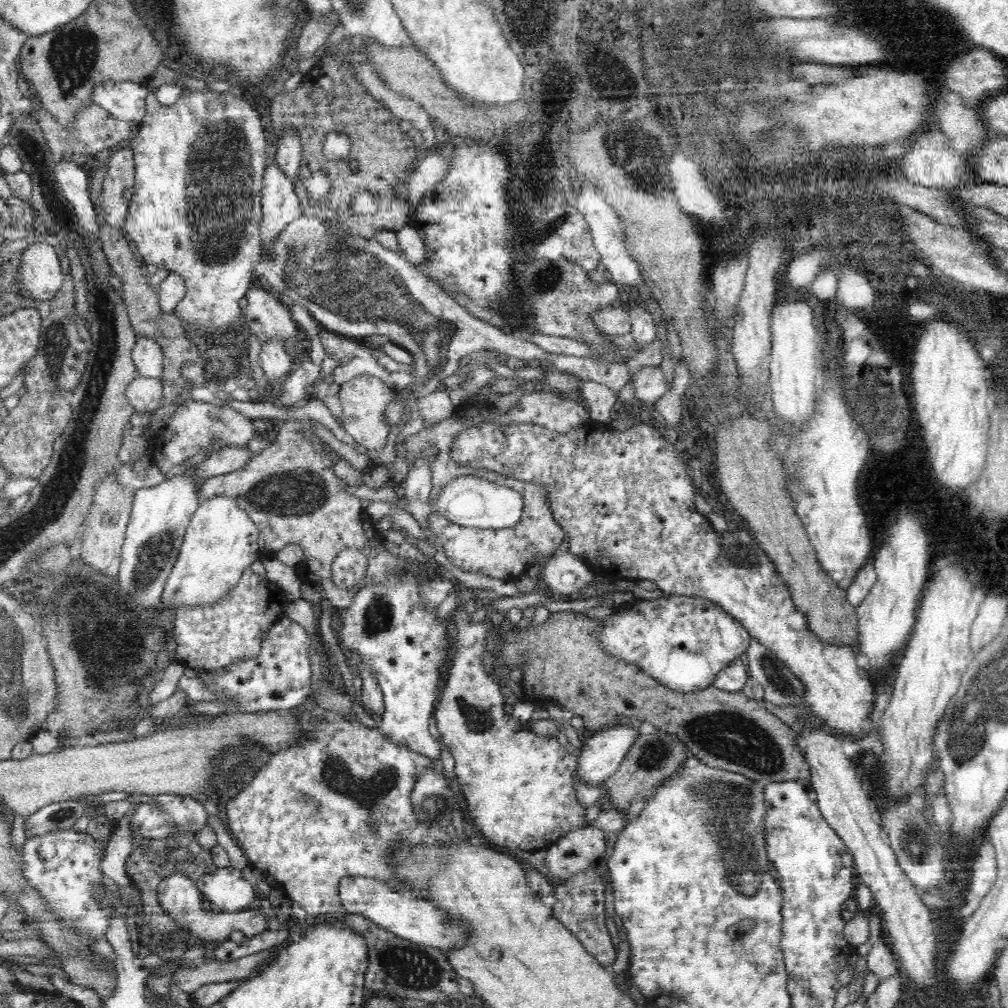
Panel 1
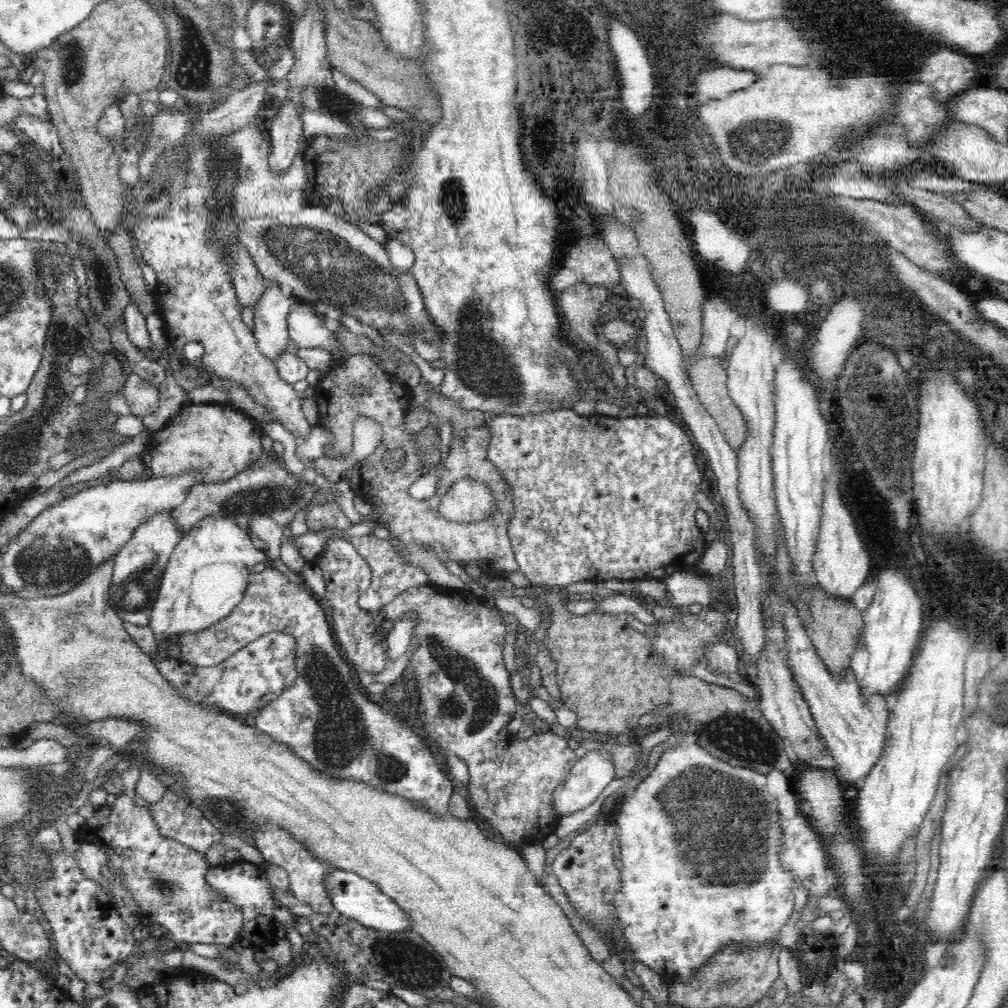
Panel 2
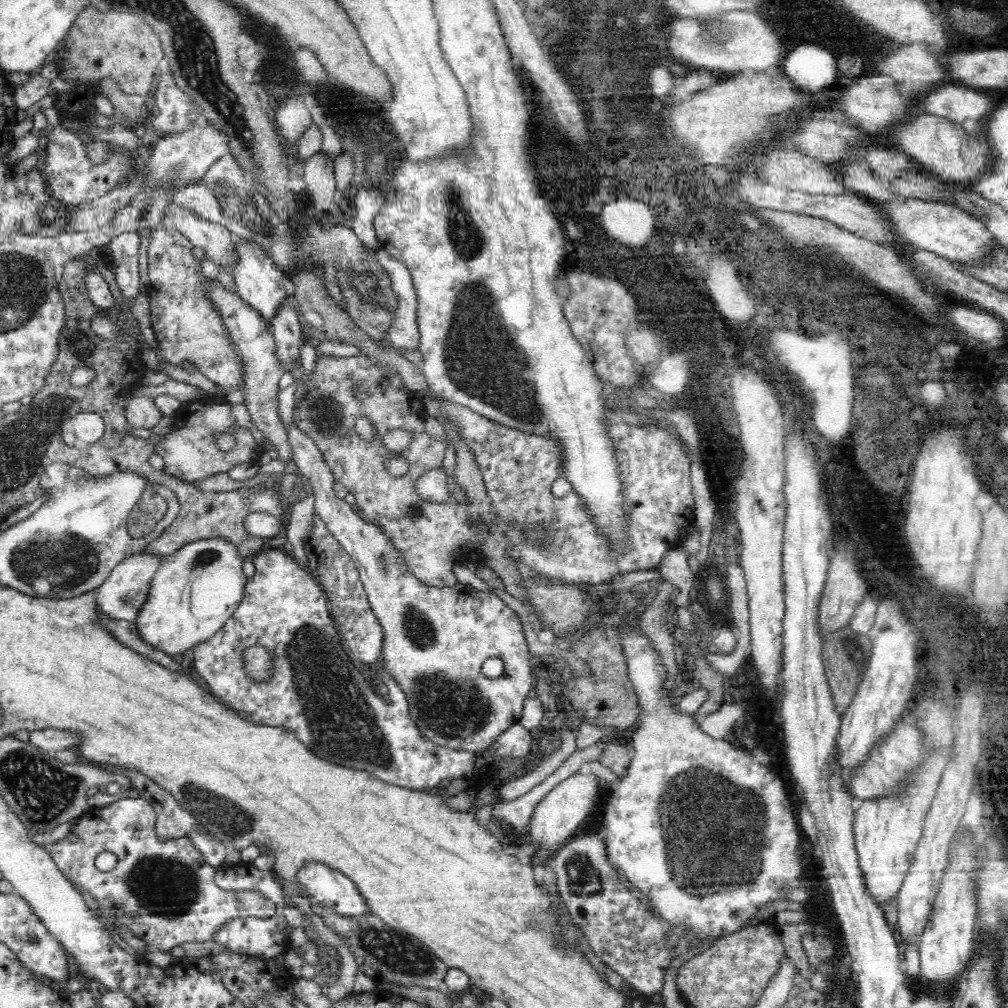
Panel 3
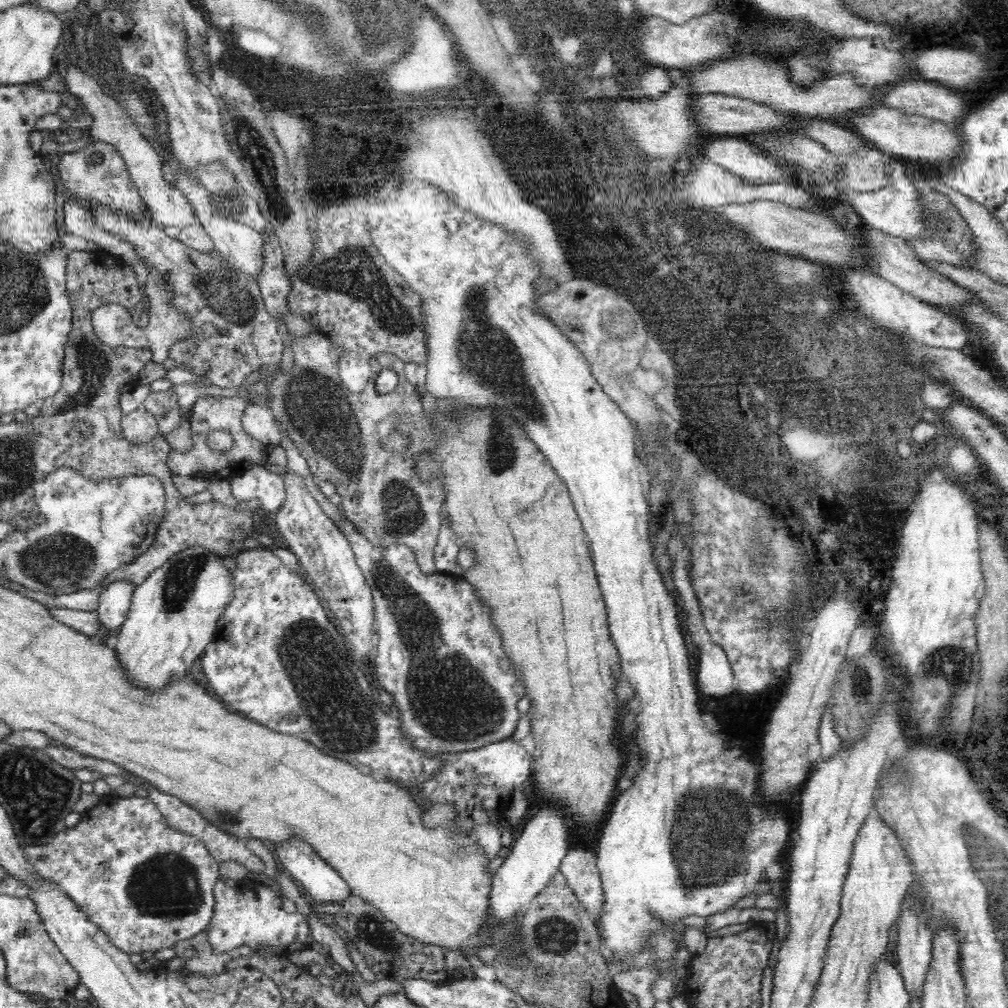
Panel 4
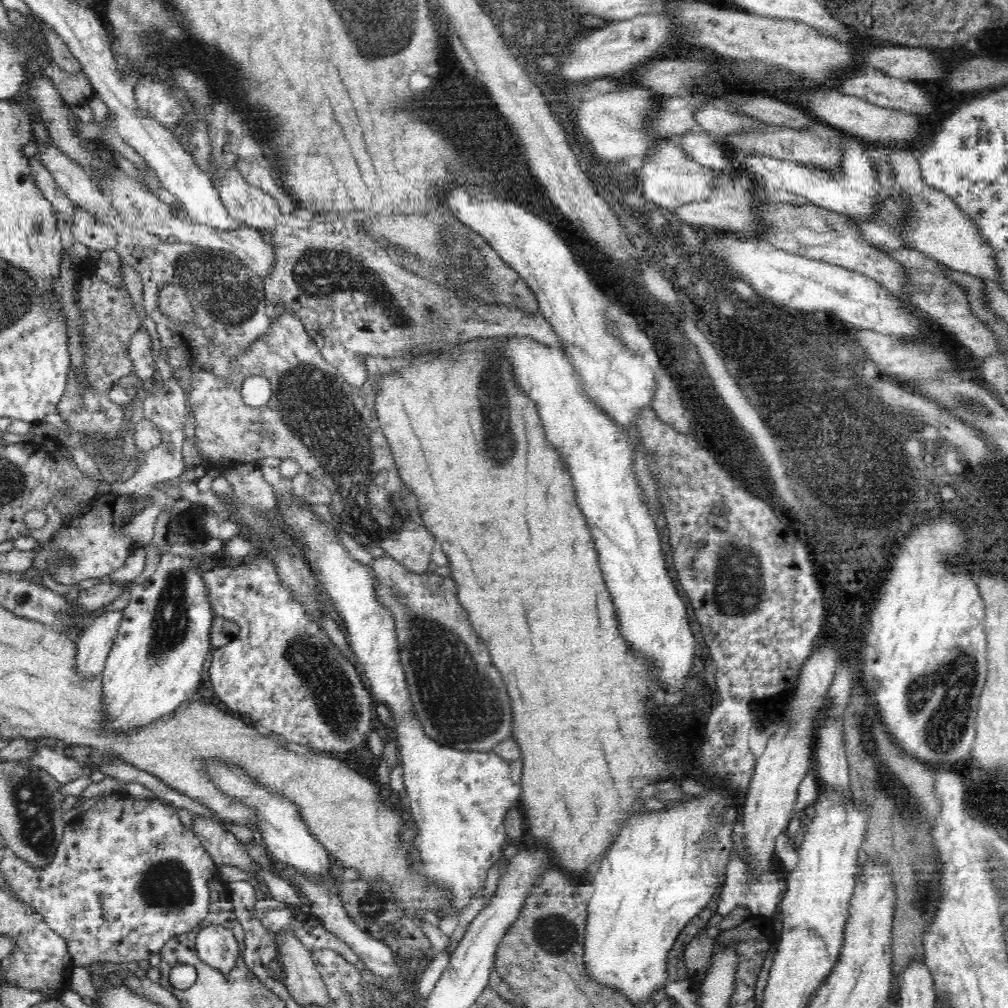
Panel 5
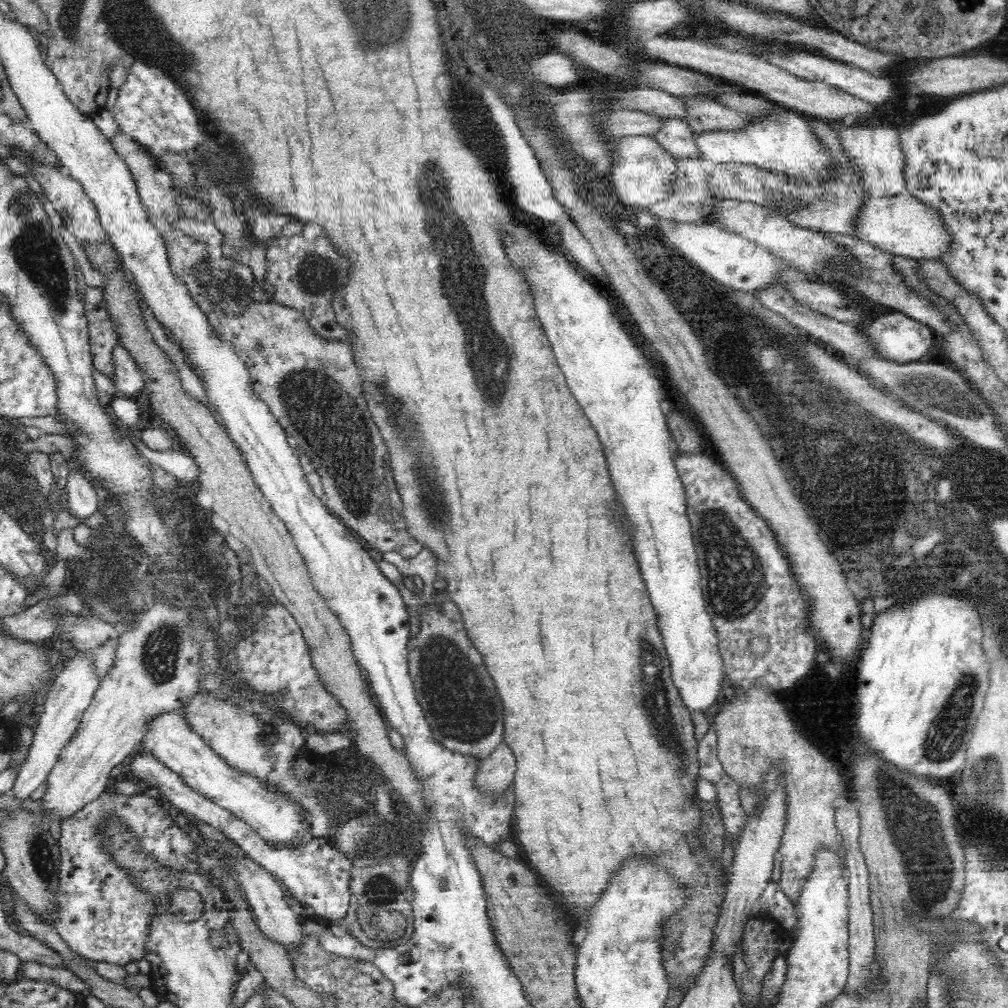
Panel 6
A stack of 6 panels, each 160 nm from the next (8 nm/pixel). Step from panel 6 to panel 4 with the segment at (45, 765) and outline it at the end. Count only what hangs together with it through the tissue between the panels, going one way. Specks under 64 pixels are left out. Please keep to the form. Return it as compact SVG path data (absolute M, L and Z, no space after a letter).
M116 582L110 584L104 594L99 594L99 608L97 614L100 620L100 635L92 636L96 644L112 646L114 632L119 630L126 621L131 606L131 599L135 590L130 582Z

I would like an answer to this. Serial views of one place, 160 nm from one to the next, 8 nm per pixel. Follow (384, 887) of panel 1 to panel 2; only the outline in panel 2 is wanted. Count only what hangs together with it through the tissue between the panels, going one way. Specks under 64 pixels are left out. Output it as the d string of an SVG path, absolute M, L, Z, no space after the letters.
M336 869L334 872L326 874L322 883L324 883L328 899L332 901L332 905L340 914L354 919L368 928L376 928L376 930L386 930L386 932L409 930L408 915L404 915L404 911L390 897L380 893L378 887L370 880L353 872Z

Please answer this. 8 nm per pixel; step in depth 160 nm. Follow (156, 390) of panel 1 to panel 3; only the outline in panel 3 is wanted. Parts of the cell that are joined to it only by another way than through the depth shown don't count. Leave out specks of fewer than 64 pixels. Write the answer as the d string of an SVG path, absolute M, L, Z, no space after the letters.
M136 395L124 407L124 419L127 428L153 429L163 416L162 411L153 403L154 399L143 395Z

